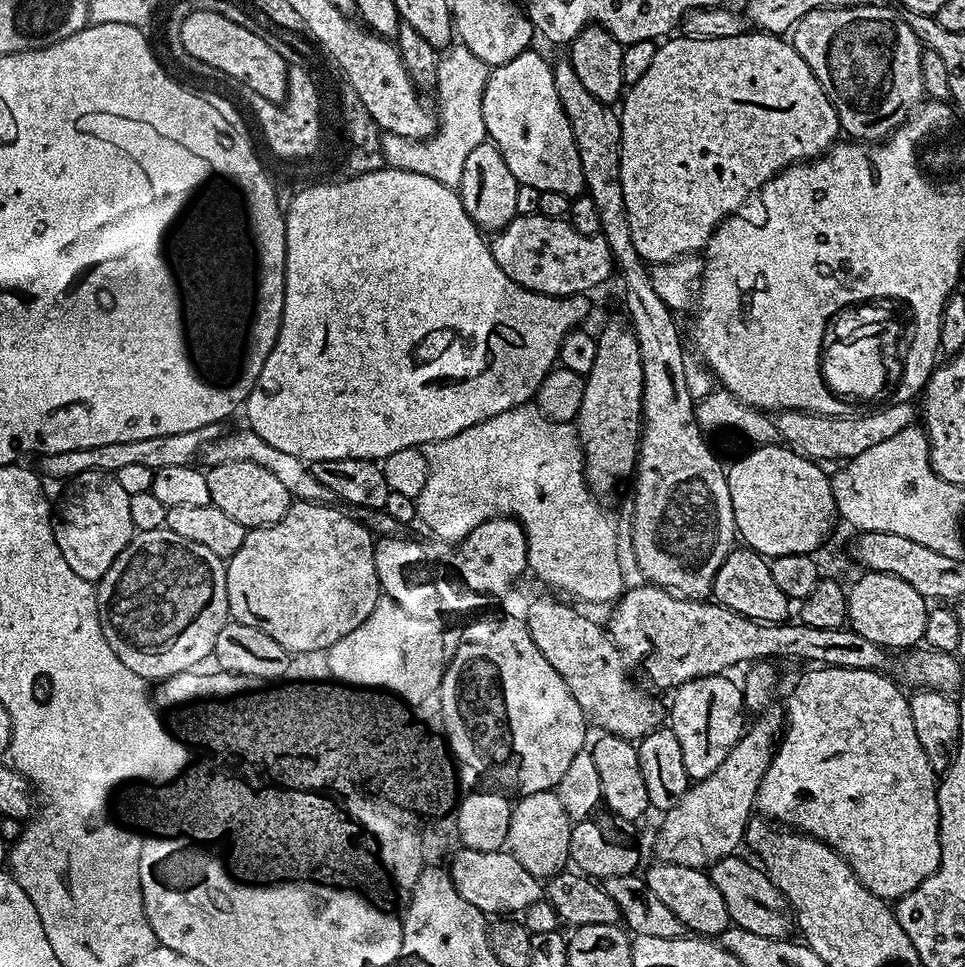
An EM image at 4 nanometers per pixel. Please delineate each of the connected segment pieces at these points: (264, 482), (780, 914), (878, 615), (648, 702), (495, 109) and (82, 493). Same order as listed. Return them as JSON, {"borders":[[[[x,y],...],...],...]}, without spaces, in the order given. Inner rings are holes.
{"borders":[[[[222,462],[208,468],[206,486],[210,490],[211,503],[218,506],[218,510],[230,514],[234,522],[242,522],[245,530],[278,523],[290,503],[286,486],[282,486],[282,482],[278,482],[278,478],[274,478],[267,467],[254,466],[254,462]]],[[[733,854],[711,865],[710,875],[714,886],[722,890],[728,919],[735,927],[750,930],[750,934],[766,934],[766,938],[787,937],[791,933],[788,931],[793,931],[794,928],[794,917],[789,911],[788,899],[781,894],[778,886],[774,886],[774,882],[770,882],[763,867],[749,860],[743,860],[740,854]]],[[[865,571],[853,582],[848,594],[848,623],[862,638],[878,642],[878,646],[889,650],[912,650],[924,639],[926,614],[930,604],[910,582],[902,582],[894,574]]],[[[540,596],[528,608],[526,623],[538,650],[558,670],[562,682],[574,694],[574,702],[584,711],[601,733],[621,736],[633,742],[655,732],[666,720],[666,708],[659,704],[651,691],[643,692],[628,677],[629,665],[616,648],[612,637],[588,616],[583,616],[571,603],[559,604],[548,596]]],[[[527,50],[511,58],[505,64],[493,67],[488,74],[486,90],[482,94],[482,127],[488,131],[487,139],[495,144],[502,154],[510,174],[514,174],[516,183],[534,186],[541,193],[553,192],[575,198],[585,191],[582,162],[578,158],[578,146],[566,110],[558,98],[558,89],[554,84],[553,65],[544,61],[535,50]]],[[[87,472],[76,476],[67,488],[64,504],[54,508],[54,542],[58,542],[62,558],[66,558],[70,570],[74,570],[78,578],[99,582],[134,535],[130,522],[130,496],[122,486],[118,486],[115,475],[107,472]]]]}

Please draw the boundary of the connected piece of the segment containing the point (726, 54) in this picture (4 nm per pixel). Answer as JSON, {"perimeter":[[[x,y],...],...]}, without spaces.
{"perimeter":[[[745,30],[734,38],[710,38],[701,40],[695,36],[677,35],[677,40],[668,38],[657,47],[654,62],[650,62],[646,74],[638,78],[623,93],[618,108],[620,118],[620,177],[622,178],[622,198],[626,202],[626,218],[630,222],[630,234],[634,238],[634,250],[649,265],[670,263],[680,256],[696,254],[712,239],[712,233],[720,227],[721,220],[739,213],[748,195],[759,193],[760,187],[771,180],[776,173],[806,160],[814,160],[824,155],[837,143],[842,129],[840,119],[818,78],[802,62],[802,58],[792,49],[791,43],[779,35],[759,30]]]}

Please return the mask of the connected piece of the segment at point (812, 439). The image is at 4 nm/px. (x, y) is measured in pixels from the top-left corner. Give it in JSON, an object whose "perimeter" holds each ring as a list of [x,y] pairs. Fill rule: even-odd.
{"perimeter":[[[911,403],[891,404],[888,408],[878,408],[874,412],[866,412],[858,416],[819,416],[817,412],[784,410],[775,417],[774,432],[785,445],[812,461],[847,462],[858,454],[870,450],[870,446],[878,446],[878,442],[886,442],[886,438],[894,438],[898,430],[913,427],[915,420],[912,419],[917,419],[917,416],[917,409]]]}

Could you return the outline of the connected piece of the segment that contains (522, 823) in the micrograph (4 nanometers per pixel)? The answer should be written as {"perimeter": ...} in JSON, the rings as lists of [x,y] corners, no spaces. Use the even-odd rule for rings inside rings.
{"perimeter":[[[555,791],[521,796],[512,806],[507,847],[530,874],[539,878],[551,878],[557,872],[565,871],[569,863],[568,851],[573,823]]]}

